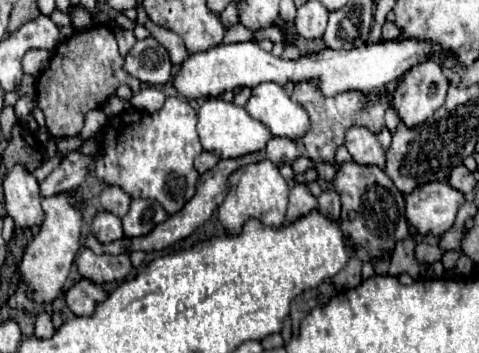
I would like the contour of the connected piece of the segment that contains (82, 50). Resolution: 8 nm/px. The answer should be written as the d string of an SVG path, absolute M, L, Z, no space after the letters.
M102 24L76 32L56 48L48 68L40 74L36 84L38 108L44 112L46 126L54 138L76 136L84 126L84 116L90 110L100 108L120 84L130 84L134 92L140 90L140 82L128 76L122 70L122 64L124 58L118 52L114 32Z

